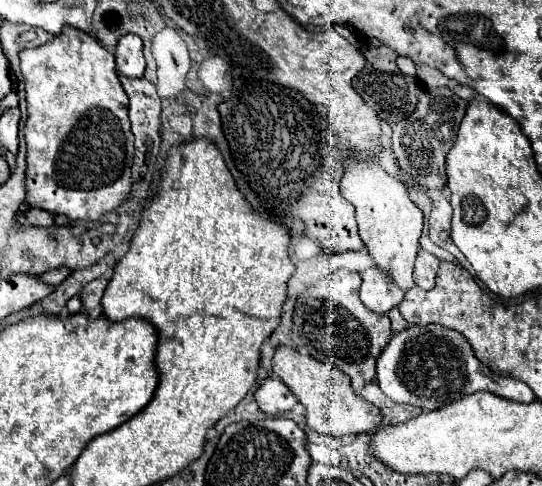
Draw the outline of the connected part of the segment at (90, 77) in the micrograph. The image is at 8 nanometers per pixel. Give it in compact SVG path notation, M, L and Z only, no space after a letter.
M76 29L64 31L64 37L54 37L48 41L48 45L36 47L36 49L24 49L20 51L22 59L22 75L26 81L26 101L28 101L28 119L24 127L26 137L26 199L24 203L30 209L44 209L52 215L66 215L72 221L98 221L106 213L116 211L120 205L126 203L126 199L132 195L132 155L134 155L134 135L130 131L128 121L128 97L116 77L114 69L114 55L110 55L94 37L88 37L86 33L76 33Z

